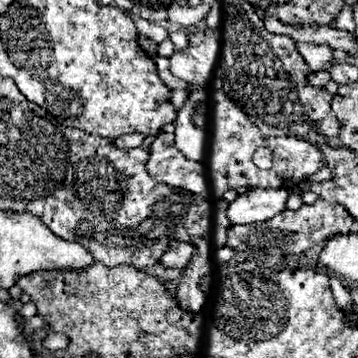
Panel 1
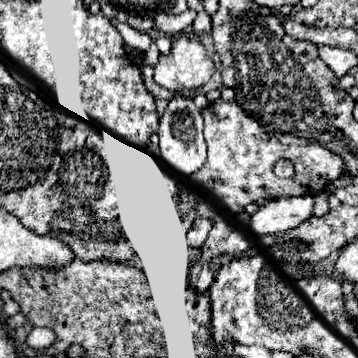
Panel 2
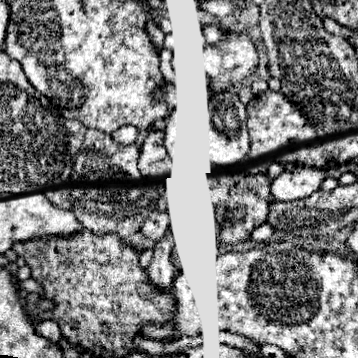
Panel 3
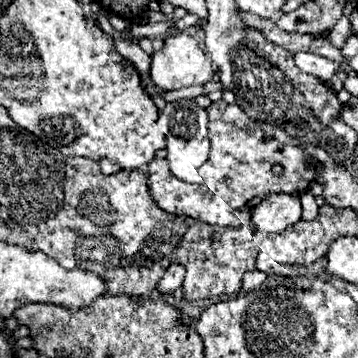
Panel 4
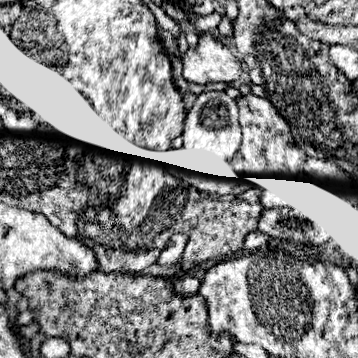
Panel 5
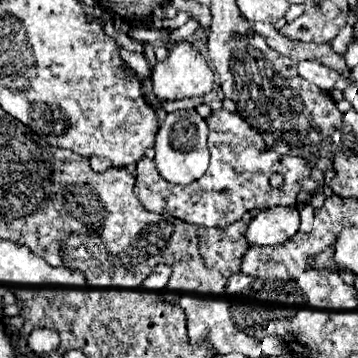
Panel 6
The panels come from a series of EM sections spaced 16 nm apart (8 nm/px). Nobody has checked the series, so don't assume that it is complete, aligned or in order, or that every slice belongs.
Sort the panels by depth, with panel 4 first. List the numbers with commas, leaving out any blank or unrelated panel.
4, 6, 5, 2, 1, 3

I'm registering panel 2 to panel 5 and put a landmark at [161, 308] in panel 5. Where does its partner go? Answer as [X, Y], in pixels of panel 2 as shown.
[148, 302]

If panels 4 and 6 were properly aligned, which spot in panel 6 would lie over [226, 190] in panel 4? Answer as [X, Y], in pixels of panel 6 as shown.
[225, 202]

